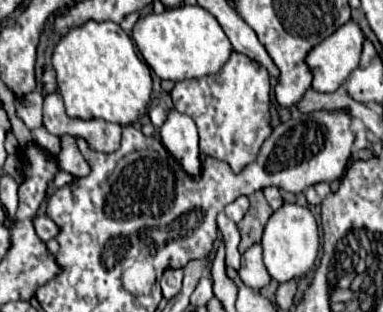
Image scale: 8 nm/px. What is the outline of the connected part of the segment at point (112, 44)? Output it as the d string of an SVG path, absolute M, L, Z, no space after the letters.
M87 20L85 24L71 28L57 42L57 46L51 54L51 66L57 74L57 88L59 88L59 94L63 96L65 110L73 118L83 118L83 120L103 118L107 122L127 126L127 124L137 122L149 104L149 98L151 98L149 66L137 56L131 36L119 24L115 24L111 20L105 20L105 22Z

